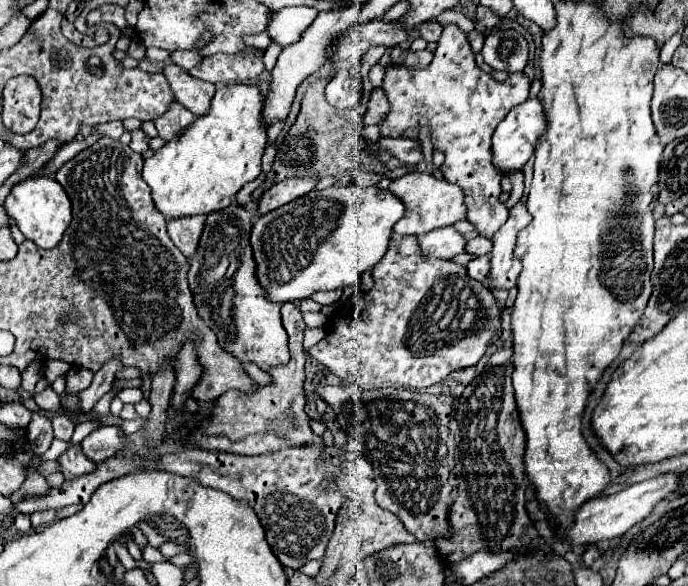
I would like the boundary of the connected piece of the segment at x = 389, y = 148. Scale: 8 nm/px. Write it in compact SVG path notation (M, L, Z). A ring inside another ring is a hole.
M401 137L399 141L395 139L379 139L379 147L385 149L387 153L391 153L401 165L417 165L419 161L423 161L421 149L417 147L415 141Z

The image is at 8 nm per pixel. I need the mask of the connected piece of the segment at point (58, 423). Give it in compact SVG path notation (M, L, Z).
M55 415L53 417L53 433L57 439L63 439L63 441L69 441L73 431L75 431L75 421L69 417L69 415Z

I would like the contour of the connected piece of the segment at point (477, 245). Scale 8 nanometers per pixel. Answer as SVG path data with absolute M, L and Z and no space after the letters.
M477 235L475 239L471 239L471 241L467 243L467 251L473 253L475 257L477 257L477 255L487 255L487 253L491 251L491 241L489 241L487 237L483 237L483 235Z

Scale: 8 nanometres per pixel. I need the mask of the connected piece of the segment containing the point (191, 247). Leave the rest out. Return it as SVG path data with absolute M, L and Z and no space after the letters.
M203 215L179 217L179 219L167 221L167 231L169 231L171 241L179 247L179 251L187 259L191 259L195 249L197 249L197 243L199 243L199 237L201 237L201 231L203 231L203 223L205 223Z

